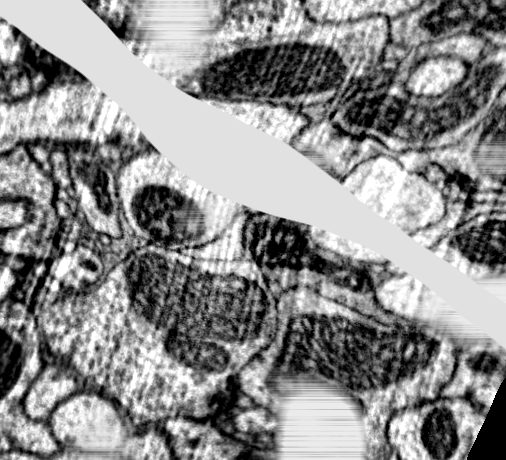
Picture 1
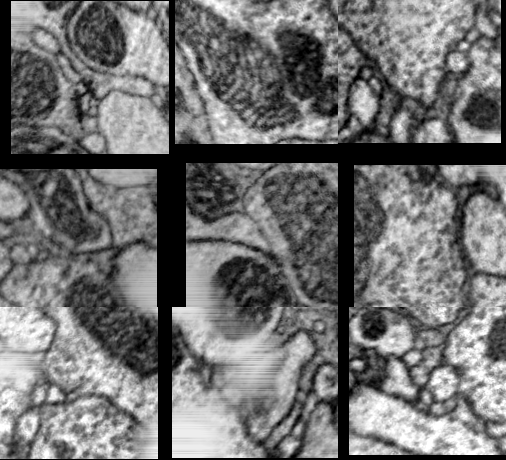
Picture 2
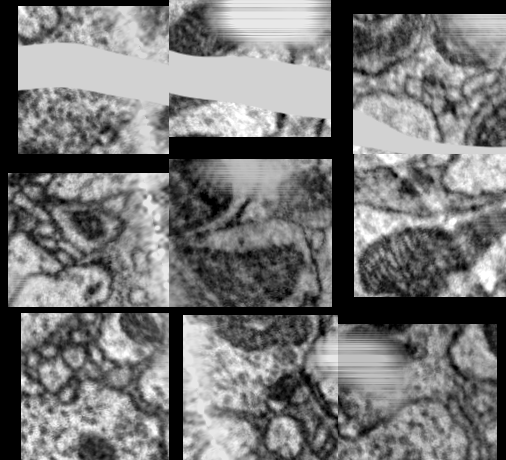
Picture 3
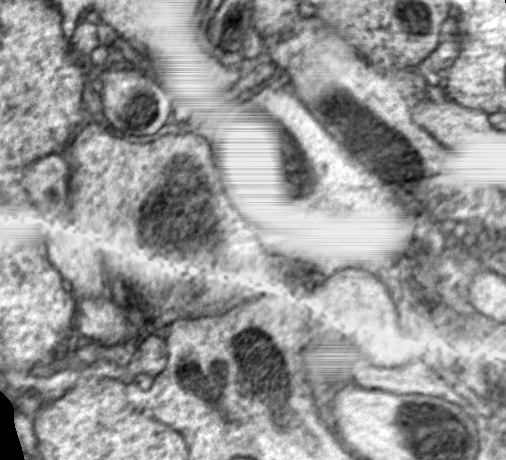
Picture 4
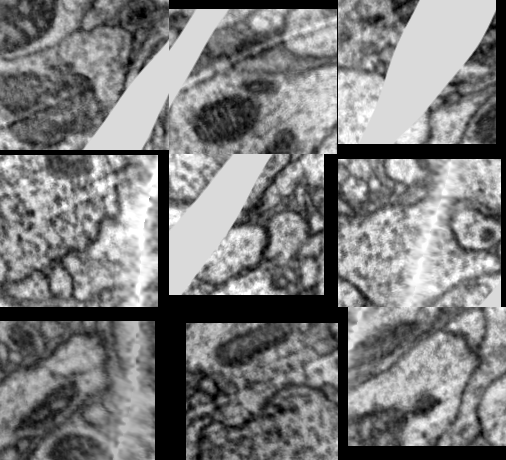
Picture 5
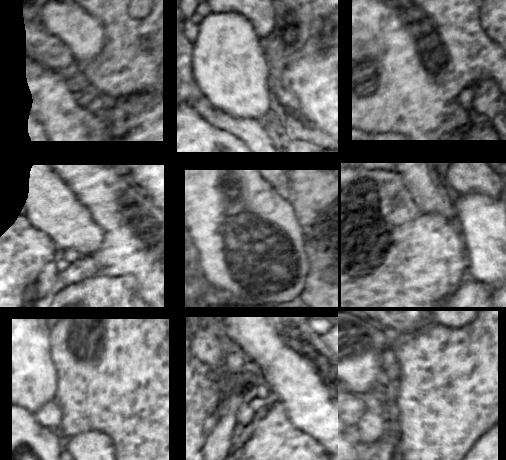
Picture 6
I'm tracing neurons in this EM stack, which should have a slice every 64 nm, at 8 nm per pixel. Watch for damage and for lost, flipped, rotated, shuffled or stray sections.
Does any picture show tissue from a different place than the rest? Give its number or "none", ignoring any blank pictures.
none

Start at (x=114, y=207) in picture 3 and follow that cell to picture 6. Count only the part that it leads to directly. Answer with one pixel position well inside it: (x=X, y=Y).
(x=236, y=363)

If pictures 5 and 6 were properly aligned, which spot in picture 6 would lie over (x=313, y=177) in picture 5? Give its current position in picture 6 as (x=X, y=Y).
(x=436, y=124)

